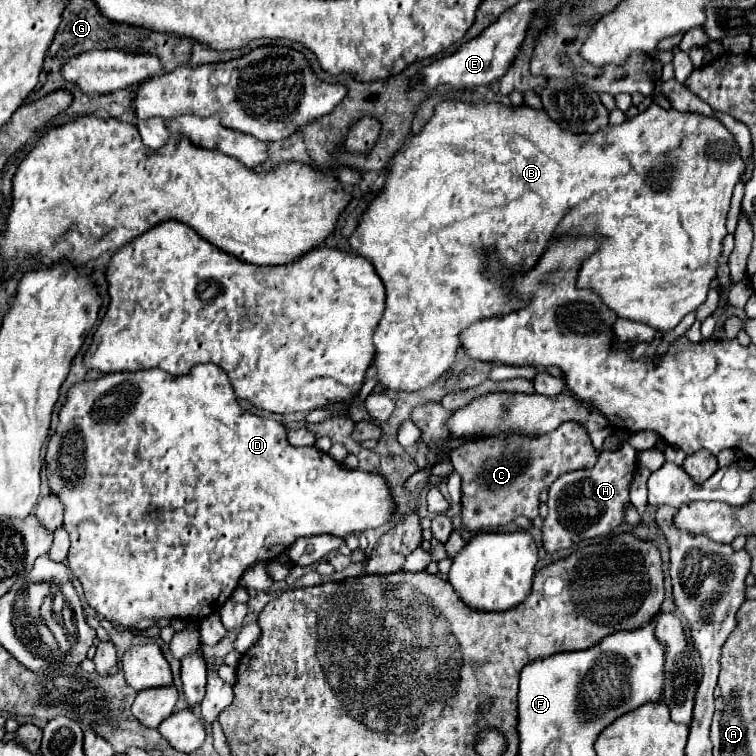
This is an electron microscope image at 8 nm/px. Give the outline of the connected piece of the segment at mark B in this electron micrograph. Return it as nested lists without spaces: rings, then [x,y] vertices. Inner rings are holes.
[[[447,100],[437,106],[433,118],[421,130],[421,136],[415,134],[407,150],[393,158],[393,162],[389,164],[389,170],[391,174],[383,186],[381,196],[377,196],[377,200],[373,200],[373,204],[361,216],[357,230],[349,238],[349,246],[355,254],[367,258],[375,266],[375,272],[379,274],[387,290],[385,314],[373,334],[373,344],[375,344],[373,366],[377,370],[377,380],[379,384],[383,384],[387,390],[393,390],[393,392],[419,392],[431,386],[443,372],[449,370],[449,366],[455,360],[455,352],[459,348],[459,334],[465,328],[481,320],[499,318],[507,314],[507,308],[509,310],[517,308],[519,300],[507,298],[503,282],[495,280],[493,274],[485,270],[485,258],[481,254],[489,248],[499,250],[499,262],[497,262],[499,270],[515,274],[515,272],[529,270],[539,260],[541,252],[545,250],[545,244],[549,244],[549,240],[555,234],[599,232],[601,236],[605,236],[605,242],[595,252],[595,256],[585,260],[585,264],[581,266],[579,288],[595,290],[605,300],[605,304],[613,308],[617,316],[621,318],[643,322],[647,326],[657,328],[663,334],[671,332],[685,314],[695,312],[695,308],[707,300],[711,280],[717,276],[719,256],[723,252],[723,238],[727,236],[725,220],[727,220],[727,212],[731,204],[733,186],[743,172],[743,160],[739,158],[737,142],[717,118],[707,118],[701,114],[681,114],[677,110],[663,110],[655,102],[651,104],[651,108],[637,114],[635,118],[627,118],[619,126],[605,126],[597,134],[571,134],[561,130],[561,126],[553,122],[551,118],[547,118],[543,112],[537,112],[525,104],[517,108],[503,106],[503,104],[471,106],[471,104]]]

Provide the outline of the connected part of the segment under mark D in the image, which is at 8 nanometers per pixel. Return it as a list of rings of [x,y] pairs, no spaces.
[[[197,364],[193,366],[187,374],[183,376],[169,376],[169,372],[161,372],[161,370],[149,370],[149,372],[127,372],[127,376],[121,376],[121,374],[109,374],[109,376],[101,376],[97,380],[91,380],[91,382],[79,382],[79,384],[73,384],[67,392],[67,402],[63,404],[61,412],[59,412],[59,424],[57,424],[57,430],[55,434],[51,436],[49,444],[47,446],[63,446],[61,452],[59,452],[59,458],[57,458],[57,470],[53,472],[47,472],[47,482],[49,482],[49,488],[51,492],[63,502],[65,506],[65,514],[63,514],[63,528],[69,532],[69,538],[71,538],[71,548],[69,548],[69,558],[67,558],[67,566],[71,568],[73,576],[81,582],[83,586],[83,592],[85,592],[85,598],[89,602],[89,606],[93,610],[97,610],[99,616],[103,616],[105,620],[109,622],[115,622],[119,626],[125,626],[125,628],[135,628],[135,624],[139,620],[145,620],[145,618],[153,618],[153,620],[159,620],[159,618],[183,618],[183,620],[201,620],[201,618],[207,618],[211,614],[215,614],[227,600],[229,596],[233,594],[233,590],[237,588],[239,584],[239,578],[241,574],[253,566],[255,562],[269,562],[273,558],[277,558],[281,552],[285,552],[297,538],[301,536],[315,536],[315,534],[333,534],[333,536],[339,536],[339,538],[345,538],[347,534],[351,532],[363,532],[367,528],[377,528],[381,524],[385,524],[391,514],[393,514],[393,500],[391,500],[391,494],[389,494],[389,486],[387,482],[379,476],[379,474],[367,474],[367,472],[359,472],[359,470],[345,470],[341,464],[337,464],[331,456],[319,452],[315,446],[291,446],[289,440],[287,440],[287,430],[283,428],[283,424],[271,420],[271,418],[263,418],[263,416],[257,416],[257,414],[251,414],[247,410],[243,410],[237,402],[237,396],[235,396],[235,390],[227,378],[227,374],[217,368],[215,364]]]

